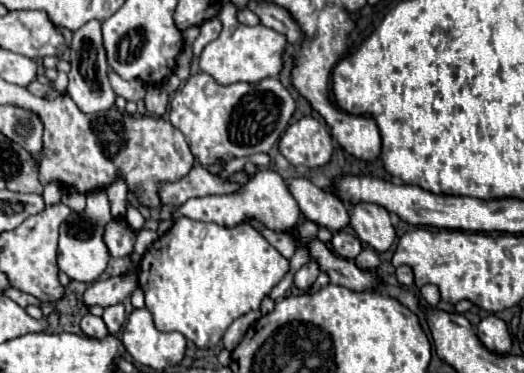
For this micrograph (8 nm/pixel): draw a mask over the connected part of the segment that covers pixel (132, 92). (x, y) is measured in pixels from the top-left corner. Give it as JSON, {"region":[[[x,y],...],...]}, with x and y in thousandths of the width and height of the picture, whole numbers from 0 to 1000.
{"region":[[[218,190],[206,198],[214,236],[225,257],[233,257],[242,271],[261,273],[277,260],[281,228],[267,214],[239,217]]]}

